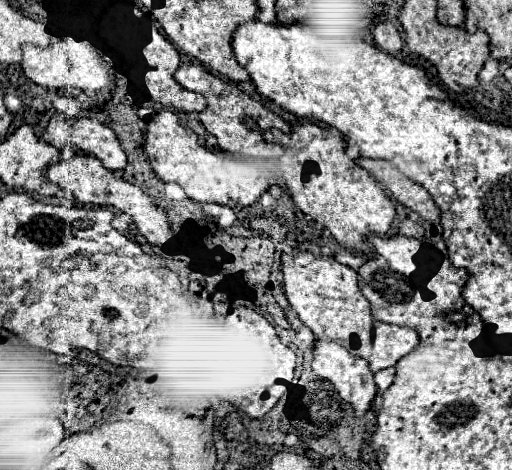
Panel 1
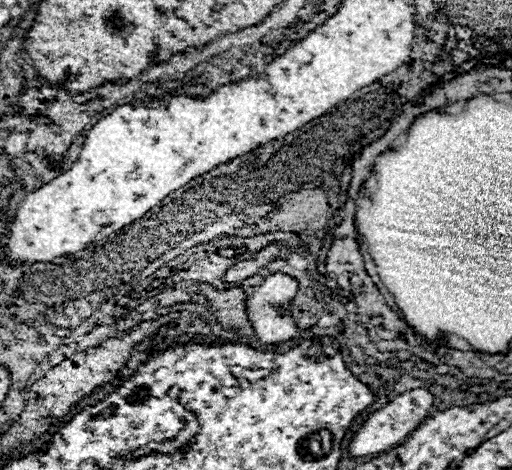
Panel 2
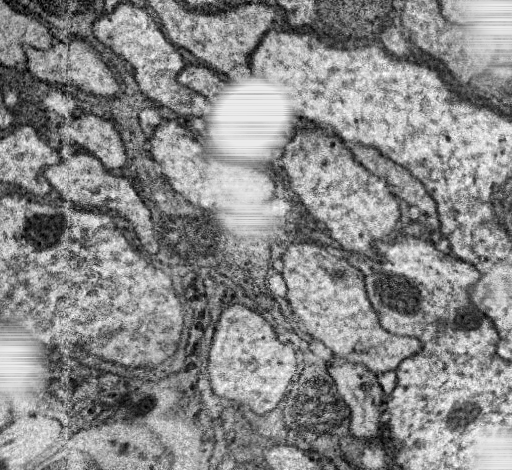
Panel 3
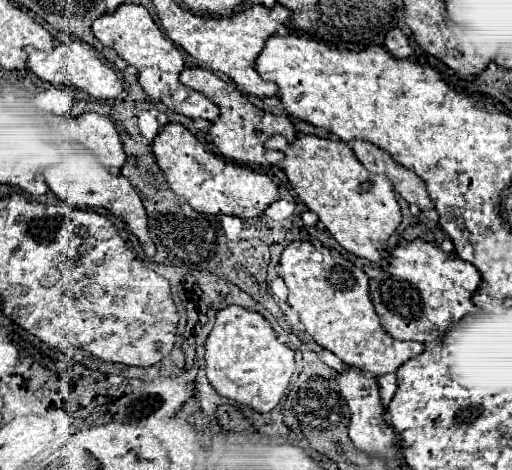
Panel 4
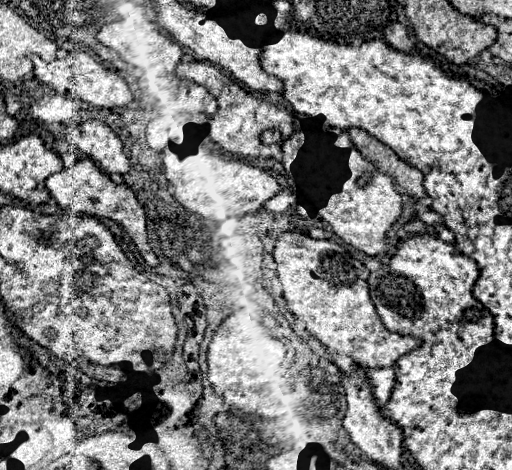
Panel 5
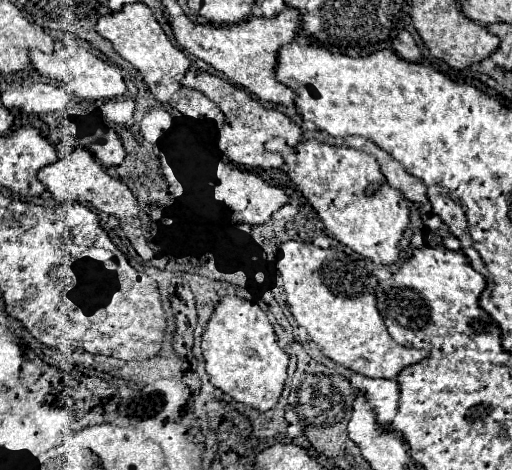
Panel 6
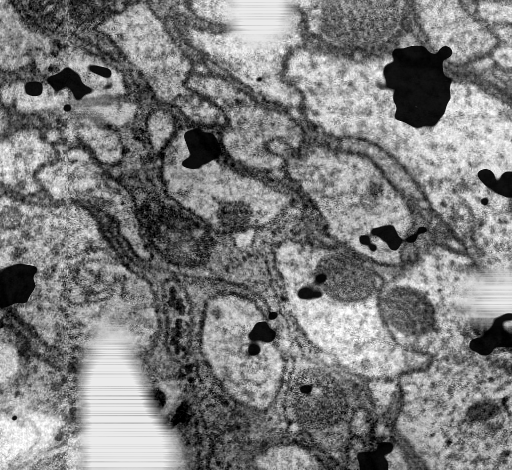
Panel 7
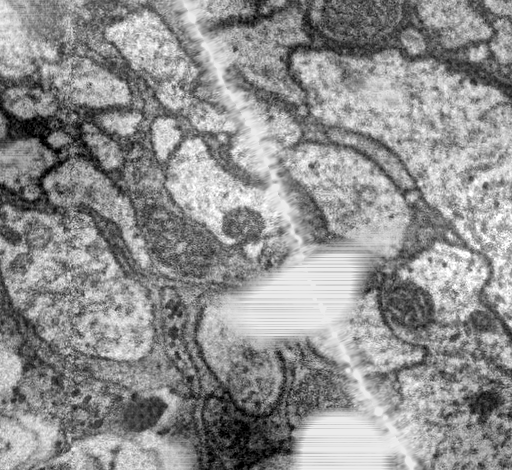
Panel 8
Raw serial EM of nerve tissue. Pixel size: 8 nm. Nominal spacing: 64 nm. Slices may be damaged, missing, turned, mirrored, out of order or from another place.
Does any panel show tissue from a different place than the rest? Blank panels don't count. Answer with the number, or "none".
2

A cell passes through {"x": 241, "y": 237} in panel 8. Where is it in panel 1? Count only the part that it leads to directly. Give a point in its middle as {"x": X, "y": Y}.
{"x": 173, "y": 150}

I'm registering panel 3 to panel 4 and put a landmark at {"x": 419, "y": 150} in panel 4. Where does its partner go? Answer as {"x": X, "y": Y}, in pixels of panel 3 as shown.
{"x": 419, "y": 150}

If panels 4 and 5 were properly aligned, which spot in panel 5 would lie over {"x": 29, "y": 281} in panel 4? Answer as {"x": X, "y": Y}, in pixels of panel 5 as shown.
{"x": 33, "y": 290}

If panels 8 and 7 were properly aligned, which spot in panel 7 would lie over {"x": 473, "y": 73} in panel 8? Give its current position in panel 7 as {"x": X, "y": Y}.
{"x": 476, "y": 80}

